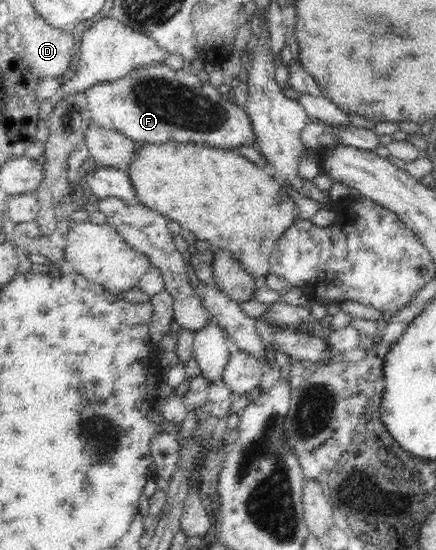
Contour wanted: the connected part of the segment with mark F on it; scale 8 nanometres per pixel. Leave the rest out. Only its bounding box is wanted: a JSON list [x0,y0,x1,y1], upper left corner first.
[84,63,255,151]

